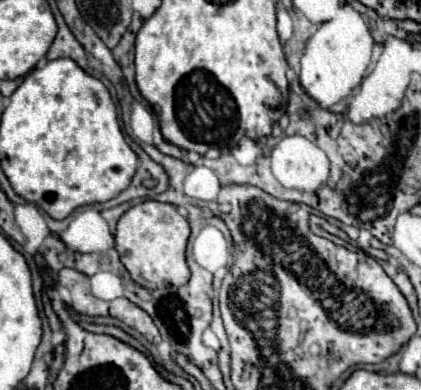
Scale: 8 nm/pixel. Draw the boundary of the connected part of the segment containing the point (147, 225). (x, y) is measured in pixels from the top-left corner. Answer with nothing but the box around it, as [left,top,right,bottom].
[115,201,191,289]

